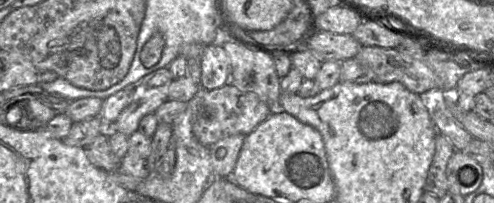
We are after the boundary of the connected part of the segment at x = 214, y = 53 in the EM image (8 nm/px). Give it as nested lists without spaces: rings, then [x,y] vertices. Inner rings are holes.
[[[222,42],[205,46],[201,55],[201,88],[218,89],[230,82],[230,59]]]

